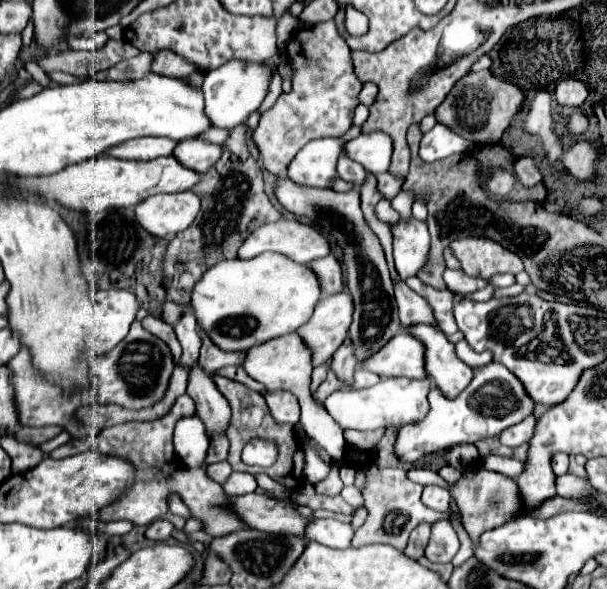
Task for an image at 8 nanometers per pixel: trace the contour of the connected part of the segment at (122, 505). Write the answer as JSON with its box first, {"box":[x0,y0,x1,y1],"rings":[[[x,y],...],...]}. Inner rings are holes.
{"box":[52,395,248,537],"rings":[[[188,395],[178,397],[170,413],[158,421],[130,421],[122,423],[110,429],[102,429],[98,437],[90,439],[72,439],[70,443],[58,447],[52,451],[52,457],[66,457],[66,455],[76,455],[88,449],[96,449],[98,453],[106,455],[116,455],[116,457],[126,457],[136,465],[136,481],[126,493],[126,497],[120,497],[114,505],[106,507],[104,511],[104,521],[118,521],[118,519],[128,519],[134,525],[150,525],[152,521],[160,519],[164,513],[168,513],[168,497],[170,495],[180,495],[184,505],[190,509],[192,517],[198,519],[204,527],[204,531],[212,537],[224,537],[234,531],[248,529],[248,525],[232,511],[230,507],[230,497],[224,493],[224,489],[214,483],[204,469],[188,469],[180,467],[176,457],[174,457],[174,445],[172,445],[172,433],[174,425],[182,417],[192,417],[196,413],[194,401]]]}

